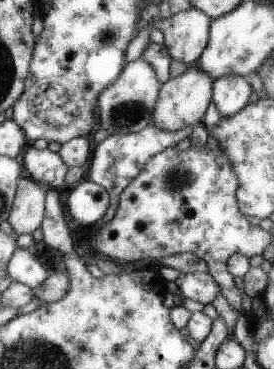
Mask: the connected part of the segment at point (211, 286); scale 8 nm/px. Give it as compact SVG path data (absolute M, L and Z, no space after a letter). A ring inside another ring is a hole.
M193 272L192 274L179 274L175 280L178 291L186 299L197 301L203 305L211 304L217 293L221 292L219 284L210 273Z

